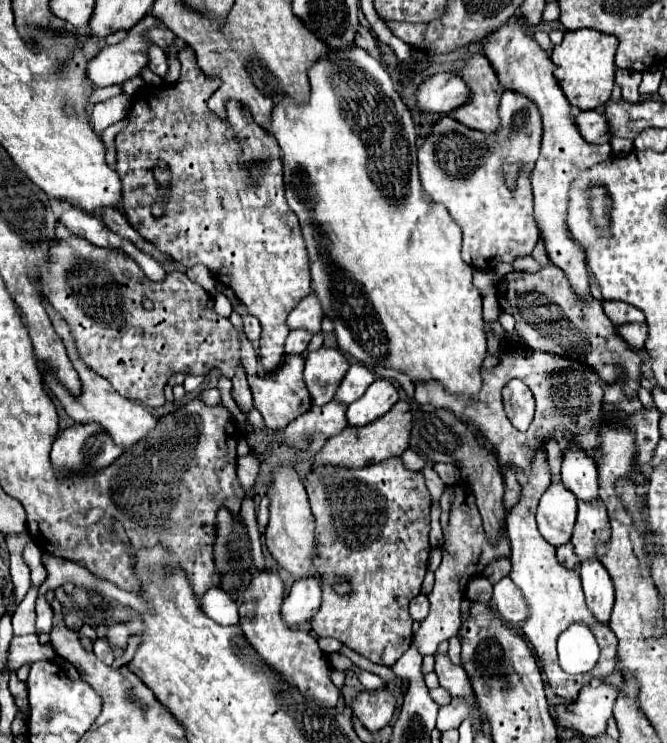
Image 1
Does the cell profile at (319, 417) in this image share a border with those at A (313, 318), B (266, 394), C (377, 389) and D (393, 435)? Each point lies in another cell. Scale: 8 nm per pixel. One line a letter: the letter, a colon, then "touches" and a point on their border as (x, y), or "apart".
A: apart
B: touches (291, 419)
C: touches (345, 416)
D: touches (337, 433)

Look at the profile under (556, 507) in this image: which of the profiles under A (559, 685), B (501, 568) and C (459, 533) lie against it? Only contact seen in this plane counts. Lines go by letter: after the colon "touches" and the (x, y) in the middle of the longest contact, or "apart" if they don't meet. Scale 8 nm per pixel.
A: touches (536, 522)
B: apart
C: apart

